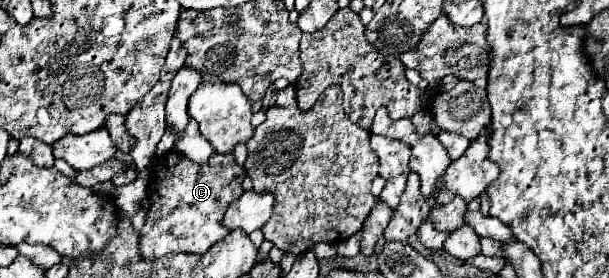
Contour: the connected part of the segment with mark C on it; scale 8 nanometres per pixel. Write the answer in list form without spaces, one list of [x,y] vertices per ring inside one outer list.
[[[167,152],[159,156],[159,164],[151,168],[151,206],[139,238],[141,258],[157,260],[171,252],[205,254],[213,244],[223,240],[229,230],[221,226],[221,218],[227,206],[243,194],[243,178],[245,168],[235,162],[233,154],[213,154],[207,164],[195,164],[179,152]]]

